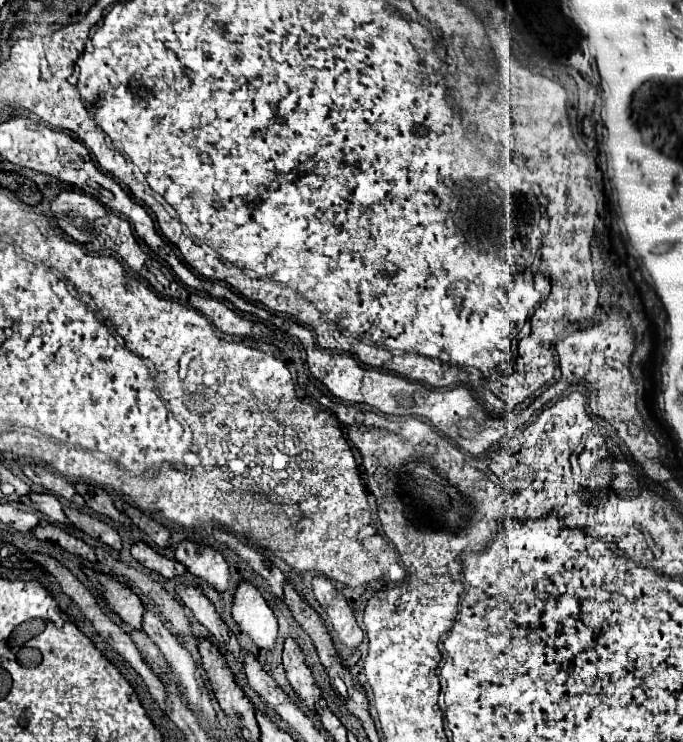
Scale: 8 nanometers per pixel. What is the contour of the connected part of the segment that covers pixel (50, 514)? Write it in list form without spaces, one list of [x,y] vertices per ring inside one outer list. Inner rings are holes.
[[[30,493],[30,497],[26,499],[28,501],[28,505],[32,507],[32,509],[36,509],[36,511],[40,511],[40,513],[44,513],[50,521],[54,521],[54,523],[62,523],[62,525],[72,525],[70,523],[70,519],[64,515],[64,509],[62,509],[62,503],[54,497],[54,495],[50,495],[50,493]]]

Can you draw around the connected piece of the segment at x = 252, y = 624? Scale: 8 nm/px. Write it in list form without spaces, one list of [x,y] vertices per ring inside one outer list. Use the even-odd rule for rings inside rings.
[[[246,581],[238,585],[234,593],[232,617],[238,623],[238,629],[246,633],[260,651],[268,653],[276,647],[278,637],[276,617],[254,585]]]

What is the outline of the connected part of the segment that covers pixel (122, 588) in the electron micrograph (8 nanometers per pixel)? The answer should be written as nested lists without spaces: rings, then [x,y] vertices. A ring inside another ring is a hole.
[[[98,573],[98,581],[102,585],[102,595],[106,597],[106,603],[112,613],[116,613],[126,625],[130,625],[136,631],[142,631],[142,615],[144,615],[144,605],[134,595],[126,585],[118,583],[110,575]]]

